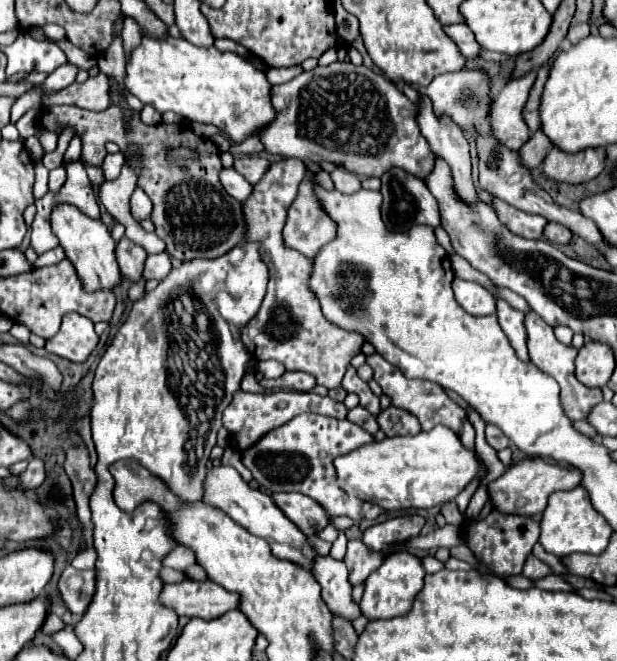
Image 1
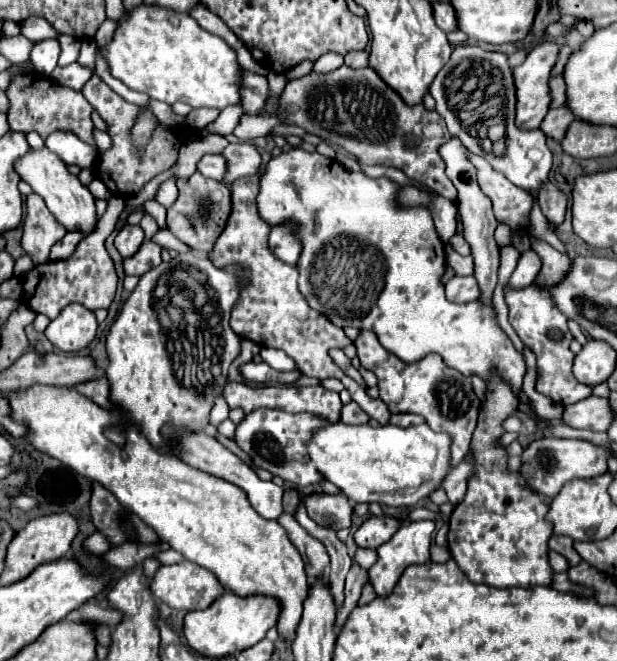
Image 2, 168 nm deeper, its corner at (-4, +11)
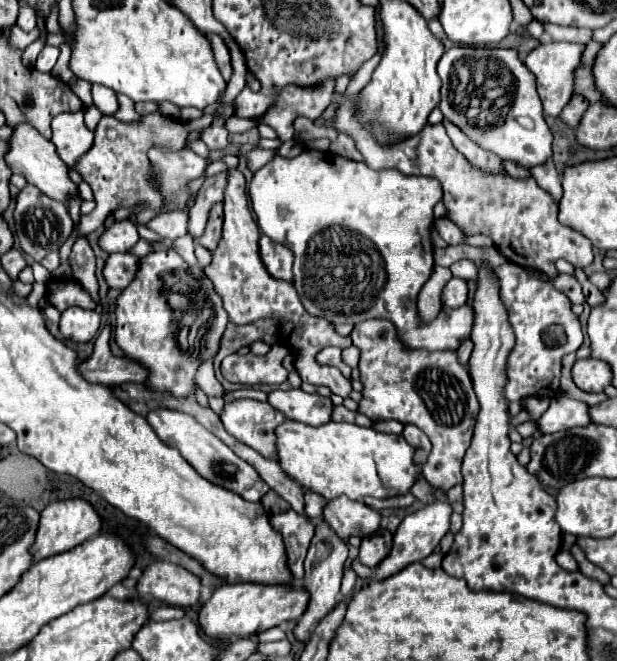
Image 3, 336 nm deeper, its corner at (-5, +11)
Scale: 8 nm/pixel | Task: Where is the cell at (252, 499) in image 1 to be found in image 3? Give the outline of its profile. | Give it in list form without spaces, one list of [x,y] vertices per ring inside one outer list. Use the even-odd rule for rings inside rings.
[[[156,408],[156,410],[146,414],[146,420],[150,422],[150,426],[158,434],[158,438],[164,444],[180,450],[180,454],[186,458],[186,462],[200,476],[204,476],[208,482],[212,482],[212,484],[216,484],[220,488],[226,488],[226,490],[242,496],[248,502],[260,502],[260,498],[270,490],[268,484],[260,478],[260,474],[246,460],[238,458],[220,438],[216,438],[212,432],[208,432],[190,414],[170,410],[170,408]]]

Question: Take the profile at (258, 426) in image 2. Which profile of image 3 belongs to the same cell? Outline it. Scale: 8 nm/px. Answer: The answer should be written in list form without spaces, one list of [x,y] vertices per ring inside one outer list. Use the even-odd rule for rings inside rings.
[[[232,400],[224,404],[220,420],[228,434],[274,460],[274,428],[286,420],[280,412],[258,400]]]

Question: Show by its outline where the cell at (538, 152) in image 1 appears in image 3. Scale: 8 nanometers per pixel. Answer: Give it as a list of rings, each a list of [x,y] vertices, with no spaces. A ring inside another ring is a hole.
[[[574,94],[574,96],[570,98],[570,104],[566,104],[566,108],[562,110],[560,118],[562,118],[570,128],[576,128],[576,126],[580,124],[580,120],[582,120],[582,116],[584,116],[584,112],[586,112],[588,106],[590,106],[590,104],[588,104],[588,100],[586,100],[582,94]]]

